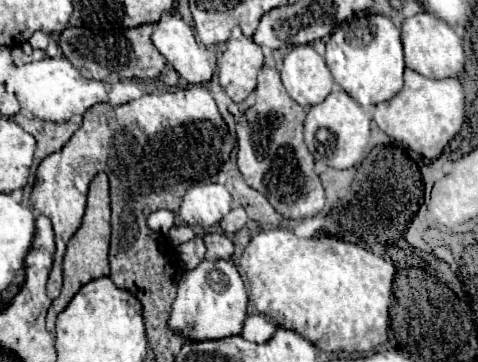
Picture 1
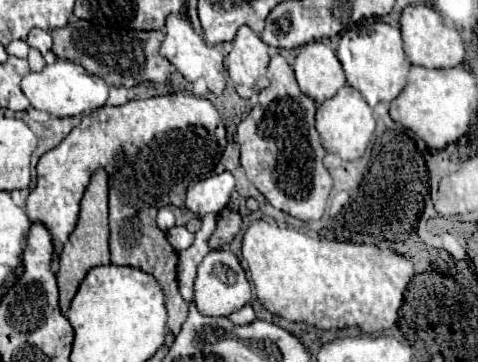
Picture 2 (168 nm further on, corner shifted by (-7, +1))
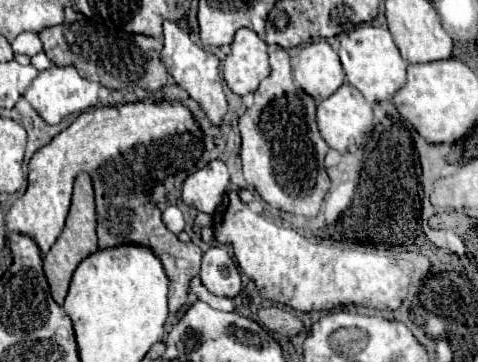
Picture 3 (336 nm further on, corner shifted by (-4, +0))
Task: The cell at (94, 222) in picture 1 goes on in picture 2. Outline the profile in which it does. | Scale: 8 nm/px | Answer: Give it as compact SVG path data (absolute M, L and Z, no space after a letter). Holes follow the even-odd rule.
M97 169L91 175L91 181L85 189L83 201L81 201L81 211L79 211L79 221L75 231L69 235L69 241L63 247L61 261L59 261L59 273L57 273L57 285L59 285L59 307L61 313L67 313L71 299L77 293L79 283L87 275L91 267L97 265L109 265L109 223L107 223L107 173L103 169Z

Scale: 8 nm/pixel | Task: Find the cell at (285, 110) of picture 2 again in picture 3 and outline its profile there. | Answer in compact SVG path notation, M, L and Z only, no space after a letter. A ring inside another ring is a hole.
M270 46L270 70L270 76L264 78L260 82L260 88L254 92L254 106L238 118L238 128L242 136L240 156L244 178L272 208L312 218L318 214L324 194L330 188L330 178L324 170L324 156L328 152L328 146L316 126L316 104L312 96L294 86L288 54L284 48Z

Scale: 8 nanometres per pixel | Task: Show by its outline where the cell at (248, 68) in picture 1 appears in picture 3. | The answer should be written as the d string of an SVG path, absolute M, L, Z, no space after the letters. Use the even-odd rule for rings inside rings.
M240 28L232 42L232 52L222 64L224 80L228 88L244 96L254 92L258 84L268 76L268 52L266 42L250 28Z

